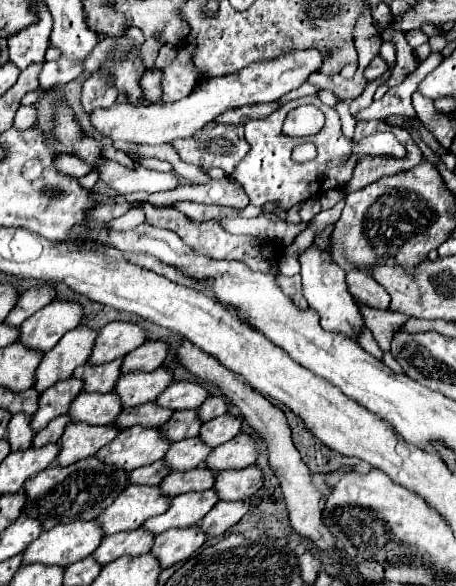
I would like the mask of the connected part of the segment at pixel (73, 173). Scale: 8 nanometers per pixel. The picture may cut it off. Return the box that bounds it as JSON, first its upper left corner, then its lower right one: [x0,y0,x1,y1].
[53,153,91,177]

